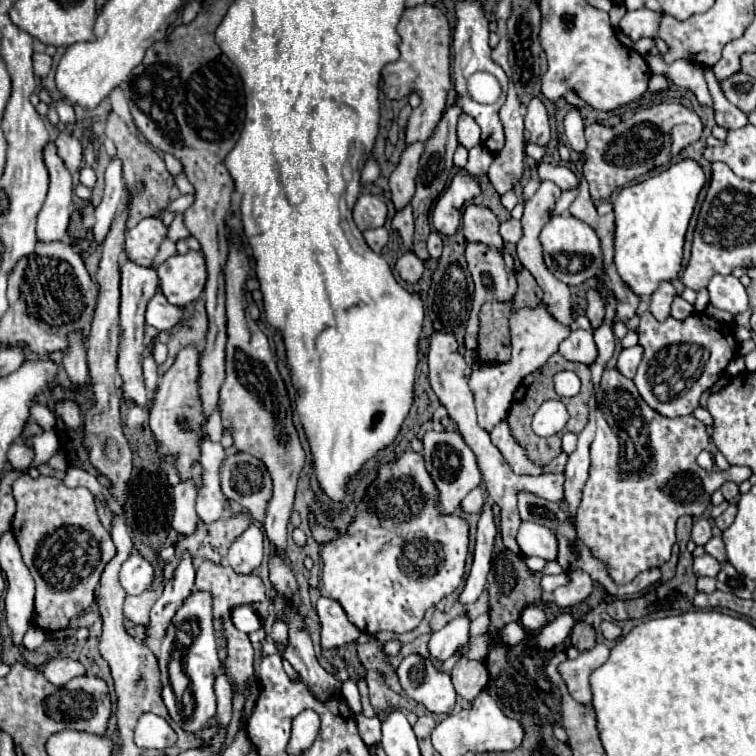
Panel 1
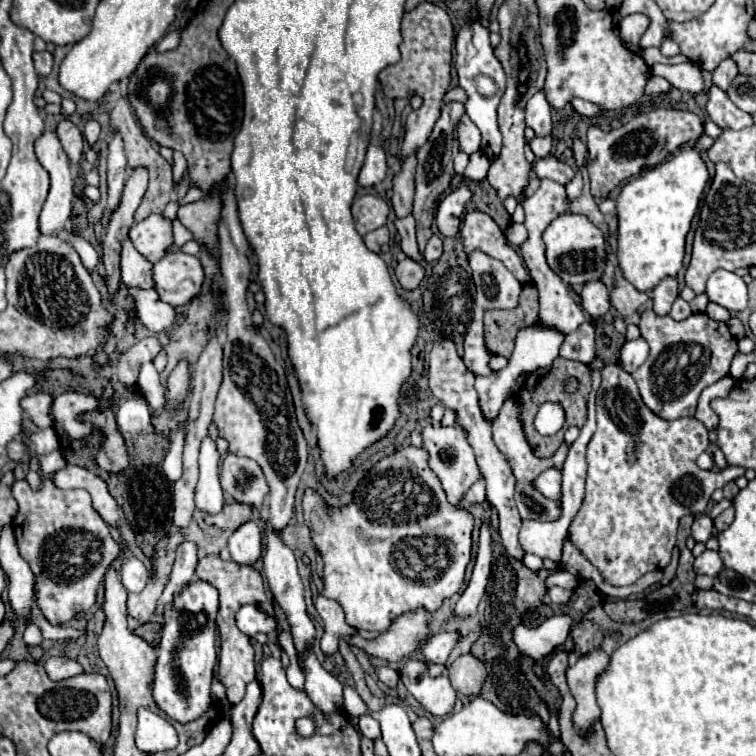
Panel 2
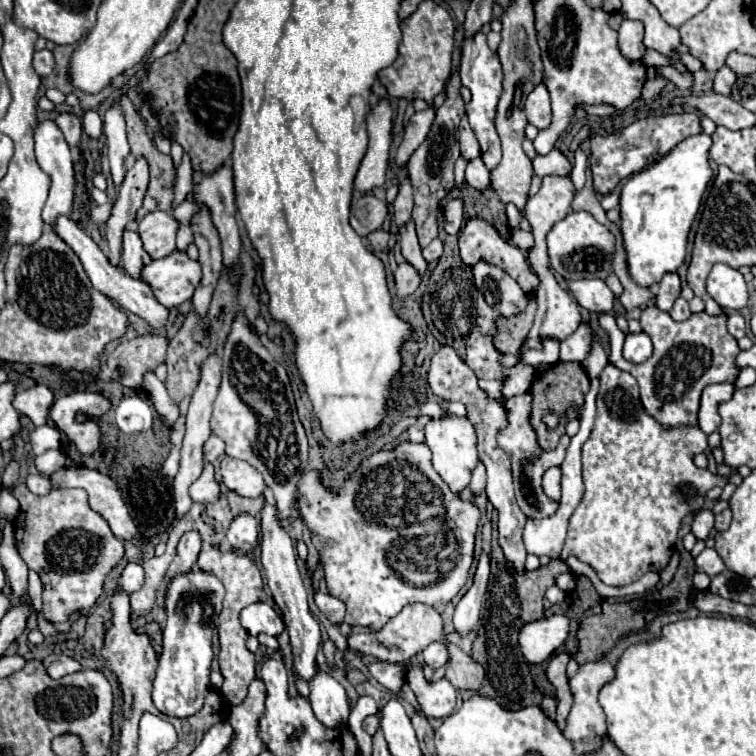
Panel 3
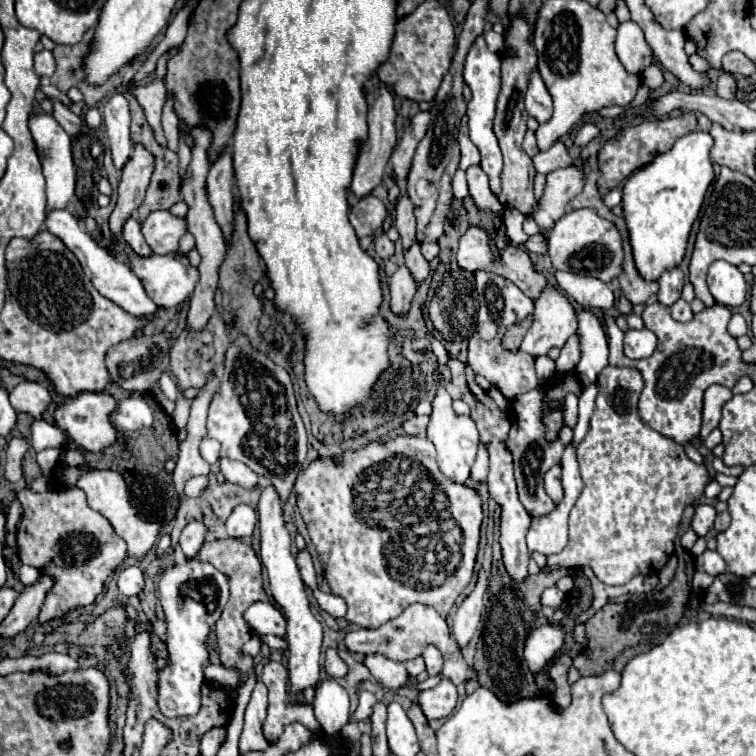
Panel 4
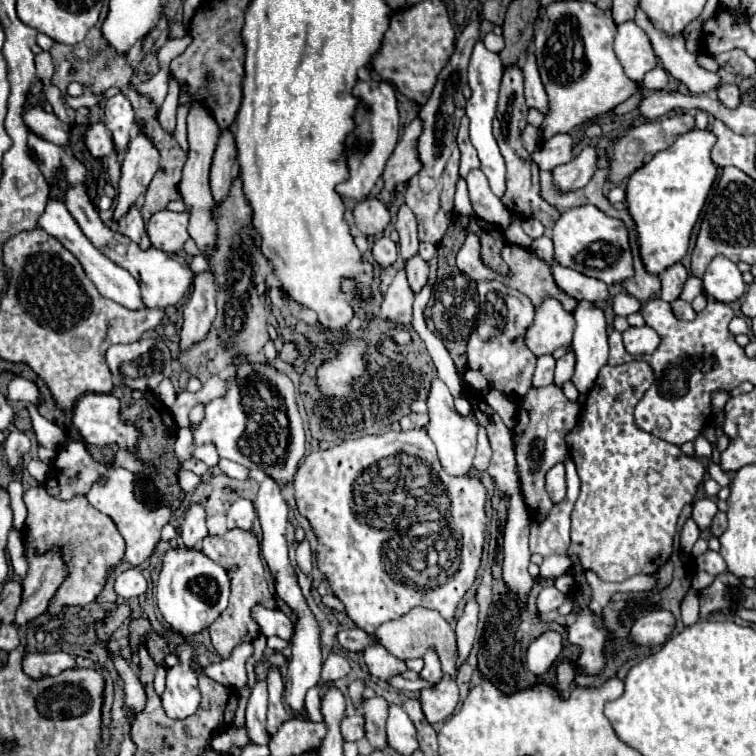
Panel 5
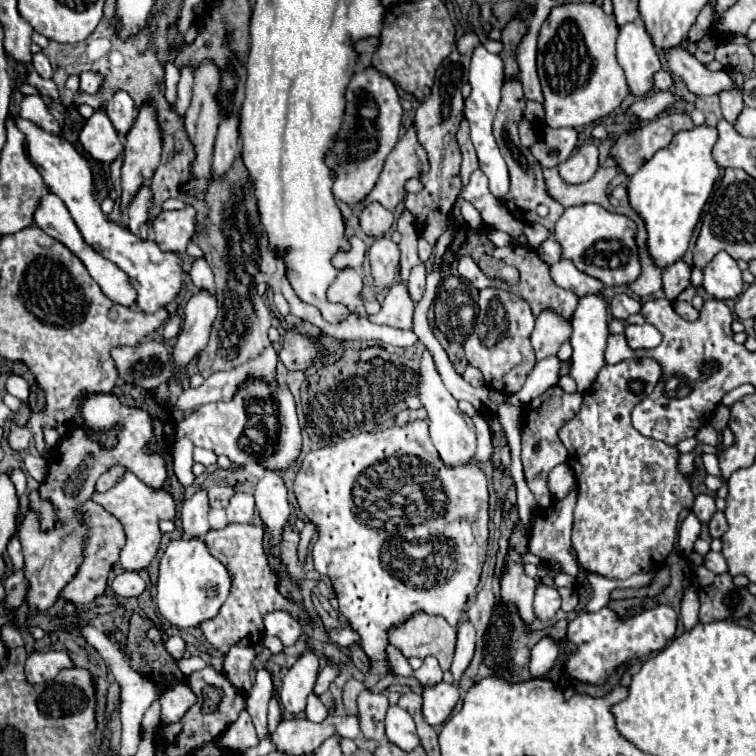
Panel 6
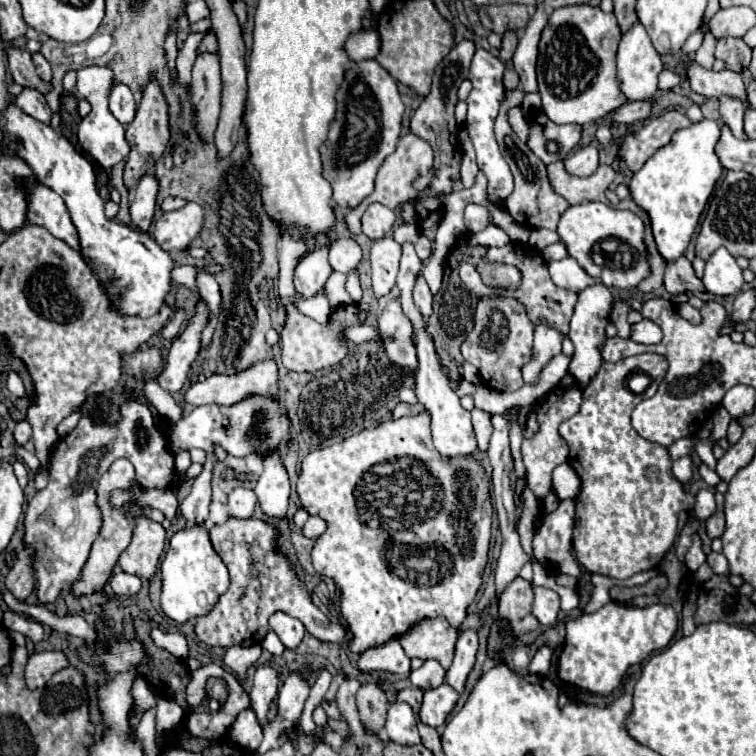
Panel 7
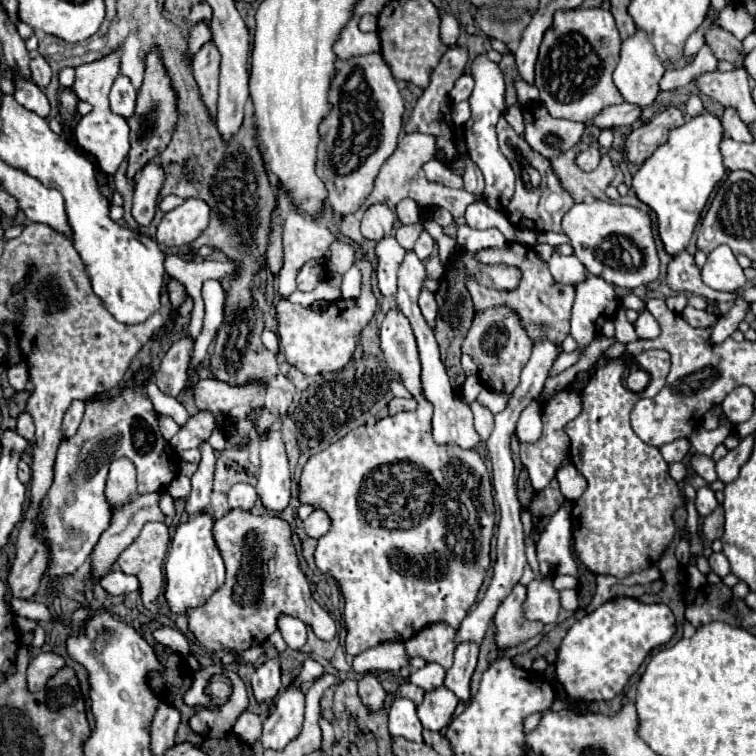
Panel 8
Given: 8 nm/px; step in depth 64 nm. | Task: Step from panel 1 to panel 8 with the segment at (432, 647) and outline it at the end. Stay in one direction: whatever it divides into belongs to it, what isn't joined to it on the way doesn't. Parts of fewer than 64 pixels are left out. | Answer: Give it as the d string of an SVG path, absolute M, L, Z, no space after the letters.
M426 664L410 676L410 682L424 688L426 692L436 690L444 684L444 668L440 664Z

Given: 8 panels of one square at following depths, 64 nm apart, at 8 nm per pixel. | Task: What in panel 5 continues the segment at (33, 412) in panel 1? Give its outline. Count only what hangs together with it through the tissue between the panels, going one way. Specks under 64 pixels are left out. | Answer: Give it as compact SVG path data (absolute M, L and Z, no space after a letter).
M16 376L8 384L8 398L12 398L12 400L24 400L24 402L30 402L30 404L38 406L40 392L38 392L38 388L36 388L34 382Z

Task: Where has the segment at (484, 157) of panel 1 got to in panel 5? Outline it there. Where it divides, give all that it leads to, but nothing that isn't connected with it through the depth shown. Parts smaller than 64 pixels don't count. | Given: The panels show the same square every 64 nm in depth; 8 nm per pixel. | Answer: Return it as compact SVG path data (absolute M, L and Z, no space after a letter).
M472 170L470 172L470 184L468 184L468 192L470 192L470 200L474 204L474 210L478 214L478 218L502 226L502 230L506 230L512 224L512 216L508 212L508 208L502 204L502 200L498 196L492 194L488 180L484 176L482 170Z

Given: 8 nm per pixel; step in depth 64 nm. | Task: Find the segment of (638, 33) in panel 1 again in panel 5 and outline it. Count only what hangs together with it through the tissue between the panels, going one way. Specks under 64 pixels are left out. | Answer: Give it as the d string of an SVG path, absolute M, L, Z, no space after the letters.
M624 22L618 26L614 52L626 72L626 76L642 86L644 74L658 66L658 58L646 32L636 22Z

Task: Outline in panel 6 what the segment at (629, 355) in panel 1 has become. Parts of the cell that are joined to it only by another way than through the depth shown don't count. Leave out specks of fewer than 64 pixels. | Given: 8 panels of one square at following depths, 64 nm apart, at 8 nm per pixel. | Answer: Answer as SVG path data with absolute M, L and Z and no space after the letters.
M648 322L642 326L628 326L624 336L632 348L654 348L662 342L662 334L658 332L658 328Z

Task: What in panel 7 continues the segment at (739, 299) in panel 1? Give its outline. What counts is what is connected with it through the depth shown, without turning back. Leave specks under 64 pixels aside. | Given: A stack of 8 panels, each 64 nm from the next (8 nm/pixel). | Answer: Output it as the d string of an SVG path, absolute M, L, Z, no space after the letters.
M720 246L706 262L702 276L706 292L714 296L734 296L744 288L742 268L736 264L734 256Z

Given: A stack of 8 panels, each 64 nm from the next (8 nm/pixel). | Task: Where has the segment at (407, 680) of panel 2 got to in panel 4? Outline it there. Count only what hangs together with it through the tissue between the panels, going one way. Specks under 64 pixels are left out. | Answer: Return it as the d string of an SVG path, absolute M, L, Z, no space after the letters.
M444 678L436 688L422 690L418 696L418 704L422 706L422 712L428 720L442 720L452 714L458 702L458 692L452 680Z

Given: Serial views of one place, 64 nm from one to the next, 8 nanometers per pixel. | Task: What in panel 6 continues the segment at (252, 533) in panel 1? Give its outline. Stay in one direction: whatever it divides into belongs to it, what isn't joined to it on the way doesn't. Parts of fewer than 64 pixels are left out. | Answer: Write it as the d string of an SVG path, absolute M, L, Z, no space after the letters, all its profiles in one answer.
M236 492L230 498L230 504L226 510L228 510L228 522L240 522L240 524L250 522L256 512L254 496L246 494L246 492Z

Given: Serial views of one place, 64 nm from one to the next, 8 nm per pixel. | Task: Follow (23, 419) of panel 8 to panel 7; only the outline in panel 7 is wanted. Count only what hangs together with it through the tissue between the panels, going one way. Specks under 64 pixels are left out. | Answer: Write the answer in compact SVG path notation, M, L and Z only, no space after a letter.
M20 420L20 422L16 424L16 428L14 428L14 438L16 438L16 442L18 442L20 446L24 446L24 444L28 444L28 442L32 440L32 426L30 426L28 420Z

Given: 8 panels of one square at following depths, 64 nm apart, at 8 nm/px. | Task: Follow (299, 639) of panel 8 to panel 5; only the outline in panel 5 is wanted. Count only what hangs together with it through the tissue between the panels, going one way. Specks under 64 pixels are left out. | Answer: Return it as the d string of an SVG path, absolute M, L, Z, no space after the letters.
M256 606L252 610L252 616L256 618L260 632L264 636L278 636L282 640L292 640L294 636L294 620L288 618L282 610L266 610L262 606Z

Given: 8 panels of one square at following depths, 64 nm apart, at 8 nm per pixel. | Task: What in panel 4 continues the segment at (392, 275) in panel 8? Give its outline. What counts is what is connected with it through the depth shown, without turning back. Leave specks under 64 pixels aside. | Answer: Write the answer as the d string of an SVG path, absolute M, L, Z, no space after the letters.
M380 234L374 238L374 248L382 260L388 260L394 256L394 242L386 234Z

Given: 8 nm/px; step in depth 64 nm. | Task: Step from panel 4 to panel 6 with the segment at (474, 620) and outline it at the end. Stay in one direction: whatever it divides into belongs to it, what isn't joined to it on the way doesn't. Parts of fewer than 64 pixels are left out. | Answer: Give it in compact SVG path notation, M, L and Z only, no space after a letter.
M464 620L458 624L458 642L456 642L456 654L454 654L454 662L452 662L452 684L458 686L460 684L460 678L464 676L466 668L470 666L472 662L472 656L474 656L474 648L476 648L476 630L474 626Z

